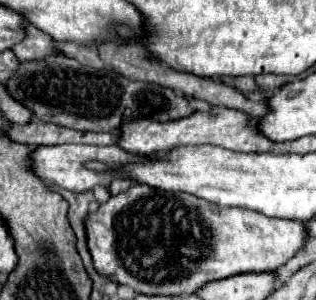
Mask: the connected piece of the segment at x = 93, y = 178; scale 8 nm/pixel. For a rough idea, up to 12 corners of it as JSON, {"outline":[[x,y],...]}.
{"outline":[[37,146],[33,172],[47,184],[83,192],[109,186],[113,174],[87,170],[87,160],[137,162],[113,146]]}

